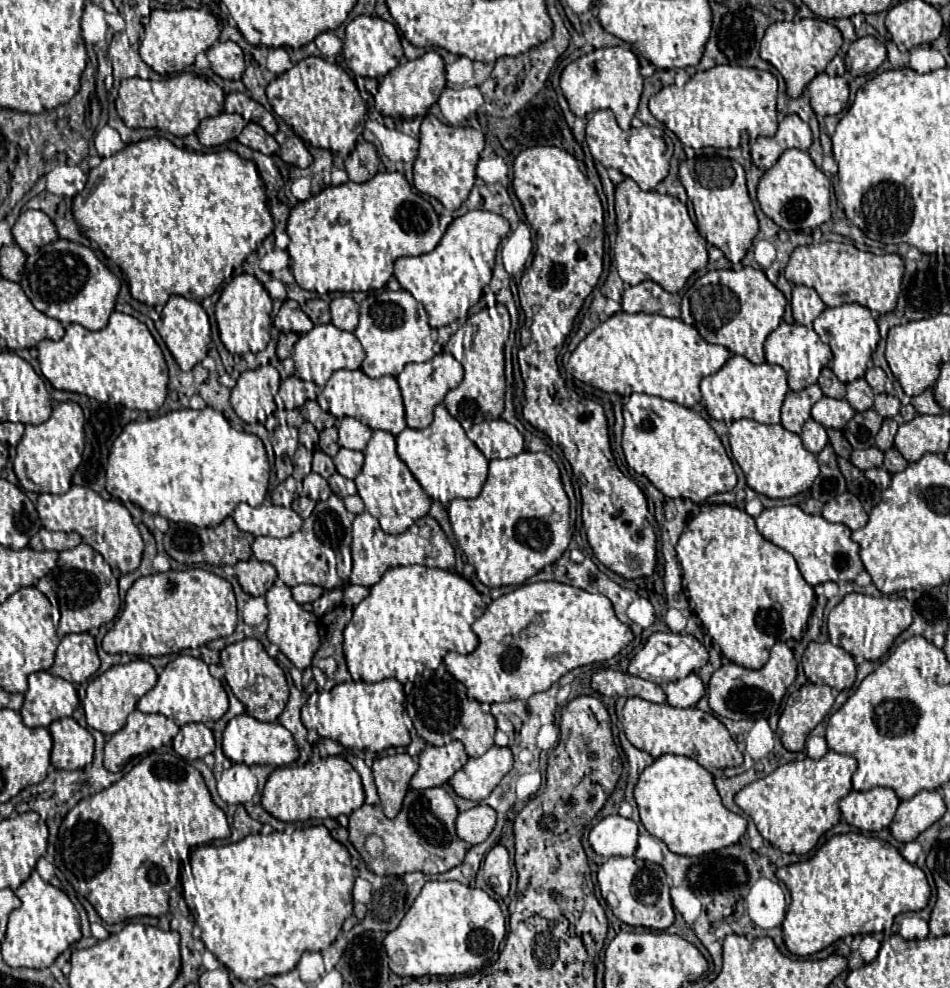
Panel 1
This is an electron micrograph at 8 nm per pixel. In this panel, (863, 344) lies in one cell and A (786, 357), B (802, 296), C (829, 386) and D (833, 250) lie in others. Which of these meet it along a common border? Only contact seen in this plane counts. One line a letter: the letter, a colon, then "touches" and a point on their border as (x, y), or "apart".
A: touches (825, 342)
B: touches (817, 315)
C: touches (836, 375)
D: touches (853, 302)

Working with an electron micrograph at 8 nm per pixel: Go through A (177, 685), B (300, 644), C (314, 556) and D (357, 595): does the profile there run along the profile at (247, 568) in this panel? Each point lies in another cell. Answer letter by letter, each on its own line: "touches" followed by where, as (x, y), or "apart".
A: apart
B: touches (270, 586)
C: touches (268, 563)
D: apart

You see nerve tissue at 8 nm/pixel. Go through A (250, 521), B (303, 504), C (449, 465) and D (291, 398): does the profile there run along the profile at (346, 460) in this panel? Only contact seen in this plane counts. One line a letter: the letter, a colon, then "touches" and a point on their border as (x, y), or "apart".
A: apart
B: apart
C: apart
D: apart

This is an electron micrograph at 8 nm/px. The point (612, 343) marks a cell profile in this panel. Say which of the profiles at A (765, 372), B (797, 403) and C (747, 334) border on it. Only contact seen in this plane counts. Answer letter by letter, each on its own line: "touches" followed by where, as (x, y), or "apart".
A: touches (709, 375)
B: apart
C: touches (703, 337)

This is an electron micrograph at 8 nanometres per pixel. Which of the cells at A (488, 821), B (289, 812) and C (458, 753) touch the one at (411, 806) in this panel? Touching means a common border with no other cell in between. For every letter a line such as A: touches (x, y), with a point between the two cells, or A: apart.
A: touches (456, 831)
B: touches (357, 809)
C: touches (426, 788)

